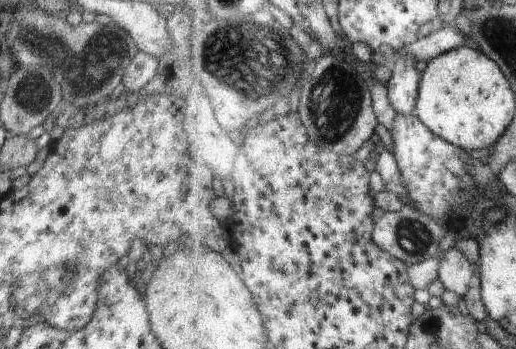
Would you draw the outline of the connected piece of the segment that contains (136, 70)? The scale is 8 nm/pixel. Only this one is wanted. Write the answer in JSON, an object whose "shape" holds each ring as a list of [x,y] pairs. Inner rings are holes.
{"shape":[[[138,50],[131,60],[131,64],[123,72],[123,80],[121,82],[125,87],[124,94],[140,92],[155,76],[158,60],[155,56]]]}

